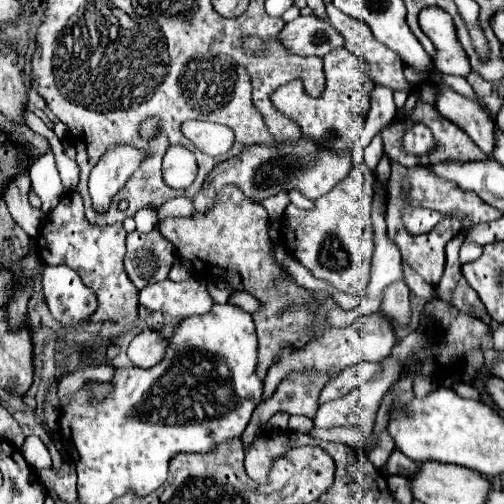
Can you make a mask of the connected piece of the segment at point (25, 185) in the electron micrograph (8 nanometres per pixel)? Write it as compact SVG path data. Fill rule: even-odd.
M17 175L17 179L13 179L13 183L9 183L7 191L5 191L5 203L9 207L11 217L15 219L15 223L29 235L29 237L37 237L39 229L43 225L45 213L41 209L35 209L29 203L29 191L31 191L31 181L29 175Z

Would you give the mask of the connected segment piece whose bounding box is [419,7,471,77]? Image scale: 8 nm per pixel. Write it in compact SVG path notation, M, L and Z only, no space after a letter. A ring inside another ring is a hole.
M429 7L421 11L419 25L437 49L437 57L433 59L433 65L445 75L467 77L471 73L469 59L455 37L451 15L439 7Z

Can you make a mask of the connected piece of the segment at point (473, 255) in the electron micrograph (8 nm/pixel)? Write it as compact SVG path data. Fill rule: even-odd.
M463 243L463 247L461 247L461 253L459 253L459 259L461 259L461 263L467 263L467 261L475 261L479 255L483 253L483 245L479 245L479 243Z

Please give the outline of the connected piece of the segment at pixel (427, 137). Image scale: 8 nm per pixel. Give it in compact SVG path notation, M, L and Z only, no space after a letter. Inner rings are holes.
M413 123L403 135L403 151L411 155L427 155L435 149L433 133L427 129L425 123Z

